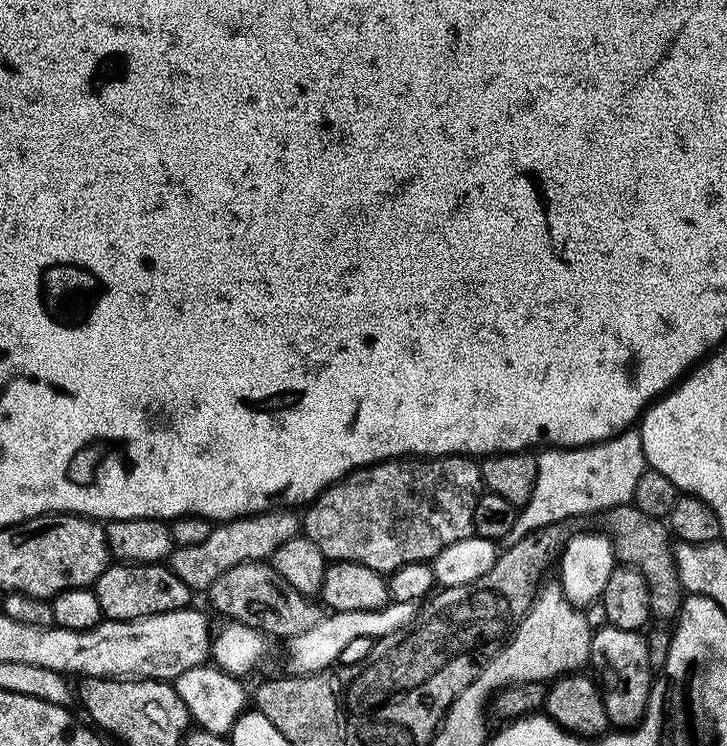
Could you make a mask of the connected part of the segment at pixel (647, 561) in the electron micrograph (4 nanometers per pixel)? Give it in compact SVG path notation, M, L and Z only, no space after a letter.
M633 503L620 504L609 509L606 519L609 528L607 531L613 538L617 561L621 565L638 569L647 578L653 617L660 622L675 619L683 604L684 591L678 578L675 549L667 525L650 515L642 514Z

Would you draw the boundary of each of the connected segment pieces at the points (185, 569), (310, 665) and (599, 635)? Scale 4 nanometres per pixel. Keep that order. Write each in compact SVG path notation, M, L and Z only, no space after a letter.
M276 506L267 512L238 516L234 520L217 523L206 542L198 546L173 547L166 563L174 574L178 574L178 578L182 578L182 582L186 582L188 588L206 590L212 585L214 578L218 578L218 574L226 574L230 566L251 560L267 561L274 550L282 546L282 542L301 535L301 532L301 513L288 506Z
M392 600L385 608L378 610L354 610L353 612L332 612L314 626L314 630L306 630L306 634L298 634L287 641L288 660L292 663L291 671L296 674L323 672L337 663L336 660L355 640L364 640L367 636L379 638L402 630L411 620L416 619L416 604Z
M611 626L603 627L597 627L592 633L592 658L590 664L591 667L596 667L594 676L599 683L600 693L604 699L609 725L615 726L620 730L627 730L643 720L644 711L648 706L648 696L652 692L654 670L650 666L648 638L643 631L618 630Z

